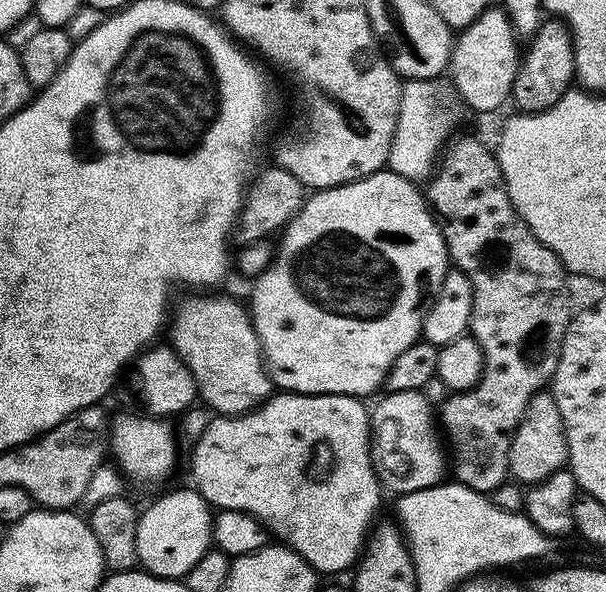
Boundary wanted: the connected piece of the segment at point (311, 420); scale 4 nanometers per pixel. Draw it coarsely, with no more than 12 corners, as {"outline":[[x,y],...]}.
{"outline":[[354,396],[209,419],[192,480],[317,573],[359,561],[381,482]]}

